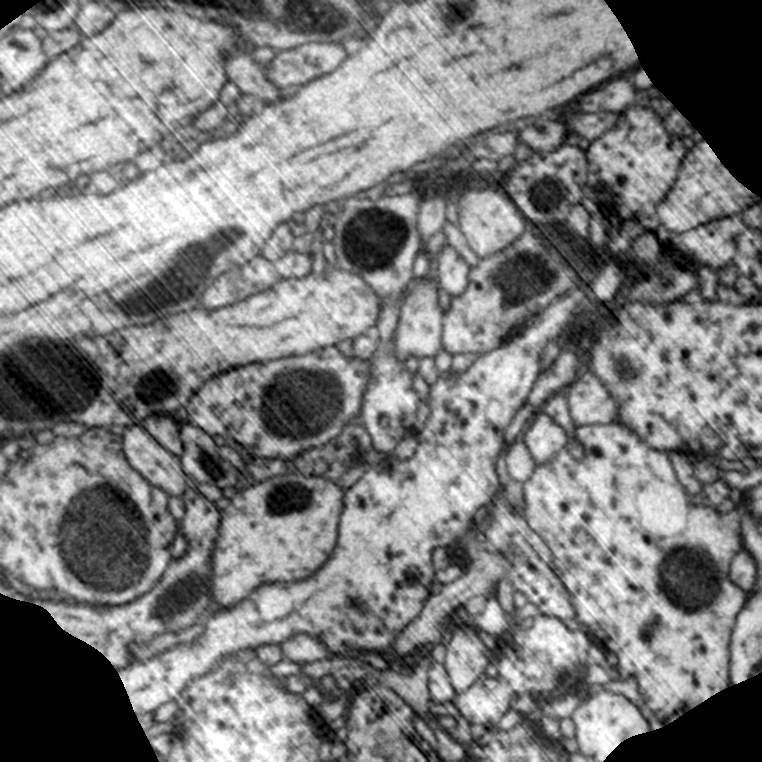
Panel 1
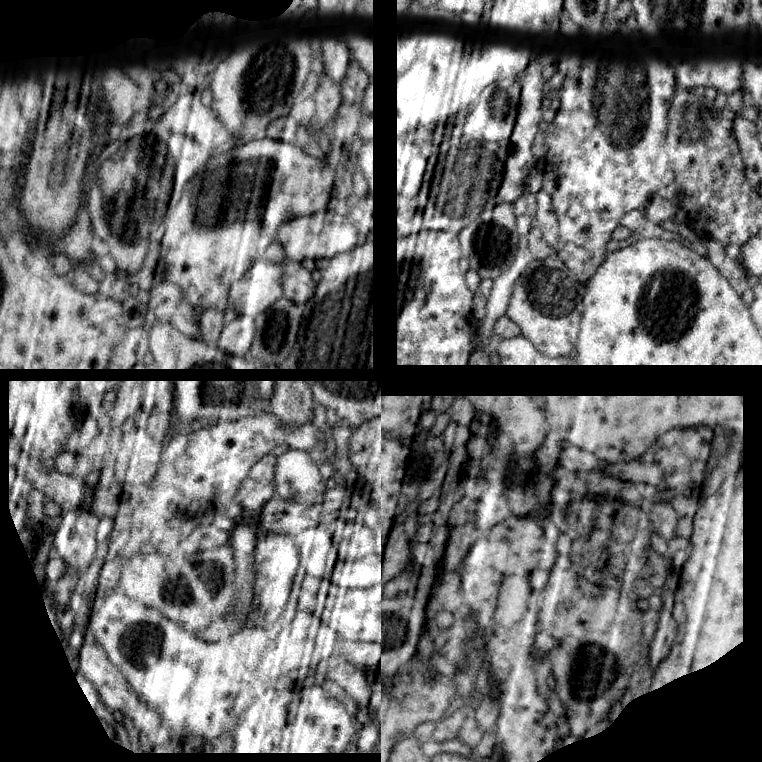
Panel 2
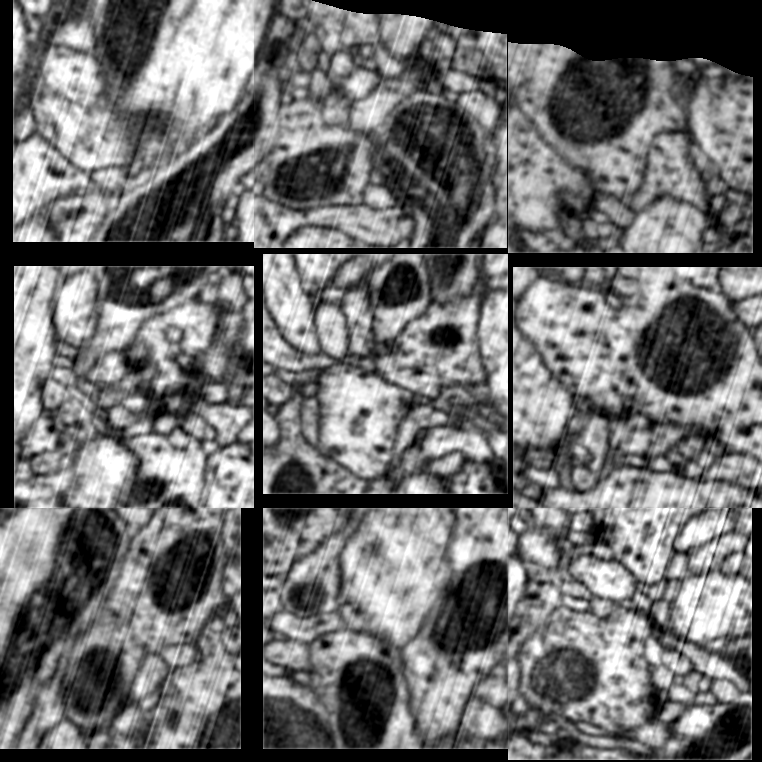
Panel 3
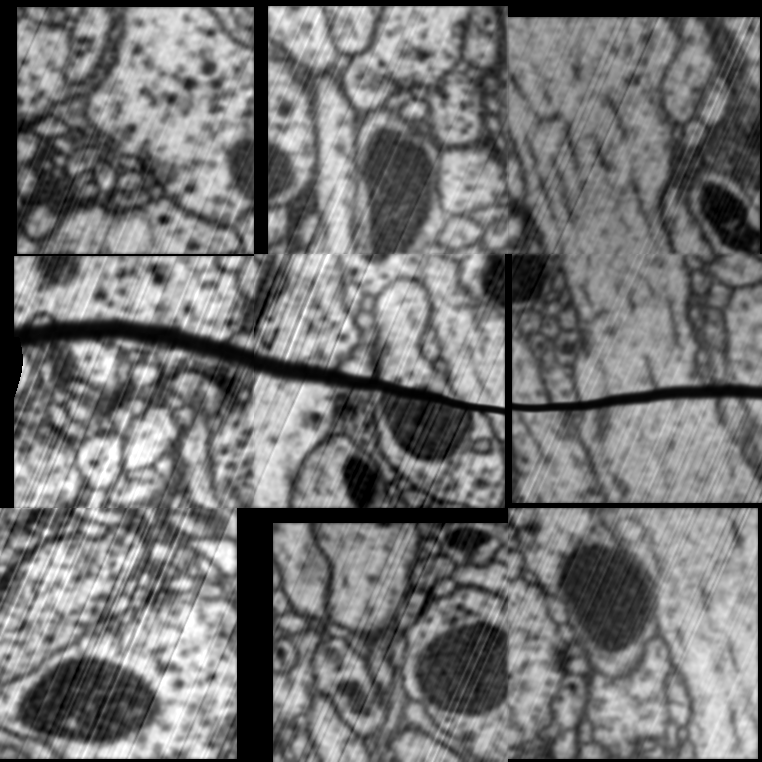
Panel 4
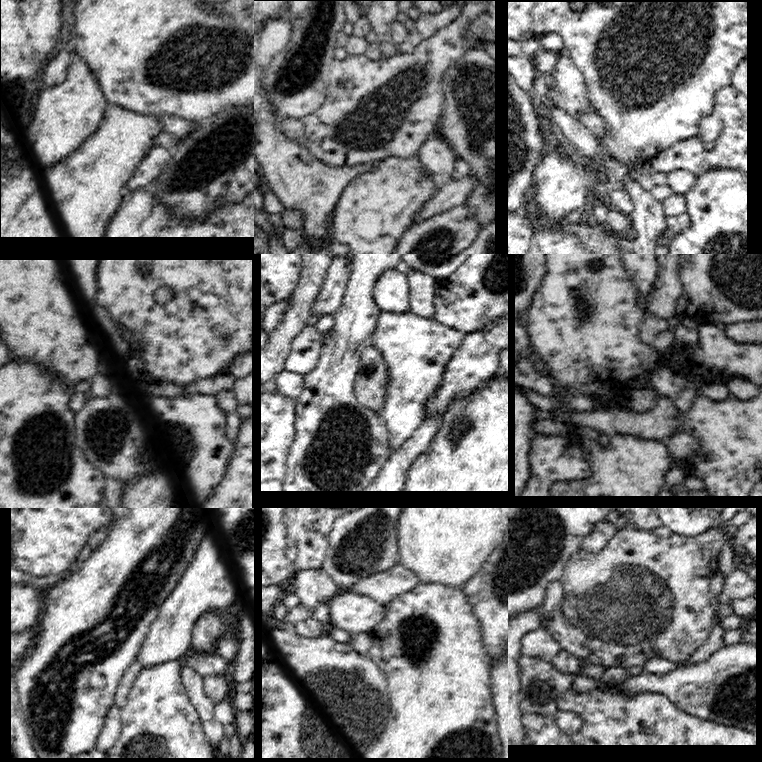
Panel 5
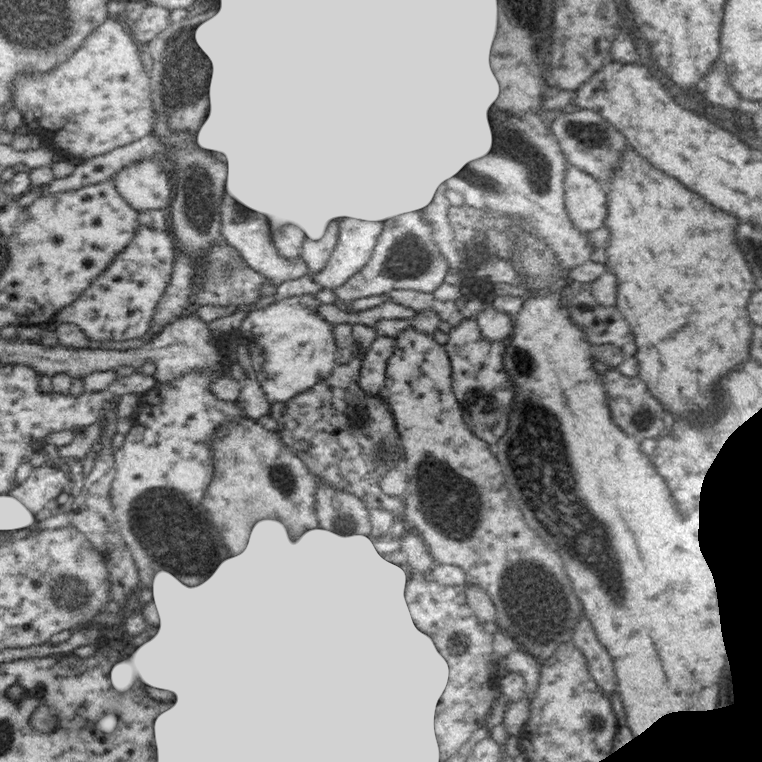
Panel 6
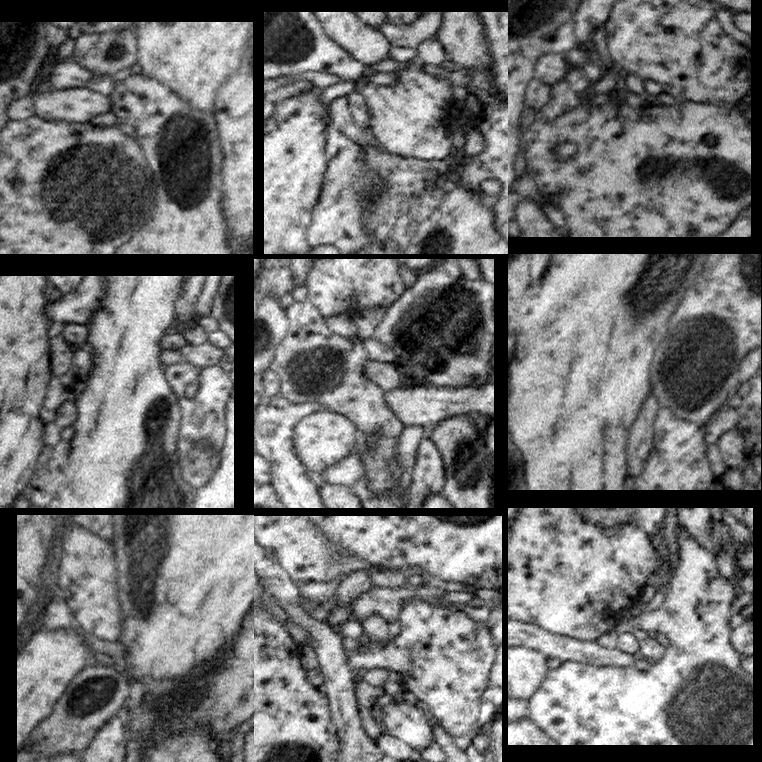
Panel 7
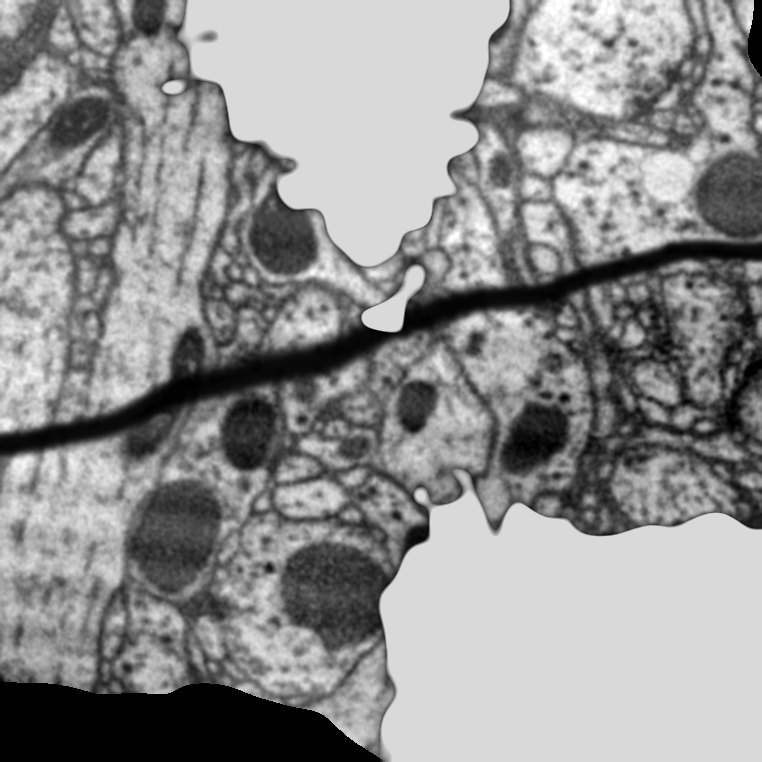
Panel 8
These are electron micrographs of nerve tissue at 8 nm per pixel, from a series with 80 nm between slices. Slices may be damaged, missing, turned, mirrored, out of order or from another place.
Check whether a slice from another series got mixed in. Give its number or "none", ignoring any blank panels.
2

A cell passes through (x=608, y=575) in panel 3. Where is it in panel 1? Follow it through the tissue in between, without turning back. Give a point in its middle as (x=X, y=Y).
(x=466, y=657)

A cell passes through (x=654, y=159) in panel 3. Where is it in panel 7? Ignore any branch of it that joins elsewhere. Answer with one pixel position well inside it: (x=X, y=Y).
(x=694, y=514)

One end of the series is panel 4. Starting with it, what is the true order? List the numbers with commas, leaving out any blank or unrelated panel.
4, 1, 8, 7, 6, 3, 5

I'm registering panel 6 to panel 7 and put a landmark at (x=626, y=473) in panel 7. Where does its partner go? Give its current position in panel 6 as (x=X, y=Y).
(x=618, y=704)

